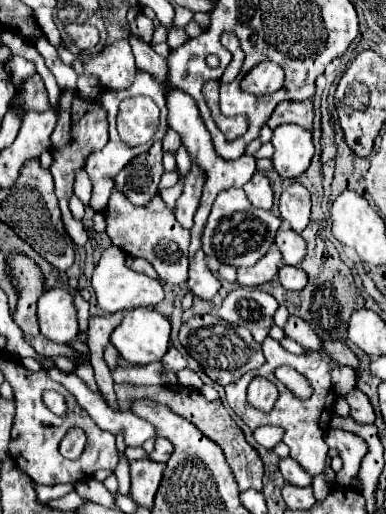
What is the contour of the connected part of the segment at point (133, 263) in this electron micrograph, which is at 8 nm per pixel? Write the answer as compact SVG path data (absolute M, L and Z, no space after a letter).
M127 255L126 265L131 269L133 269L134 271L148 275L151 278L154 278L154 279L159 278L158 273L155 271L152 265L148 263L148 261L142 258Z

